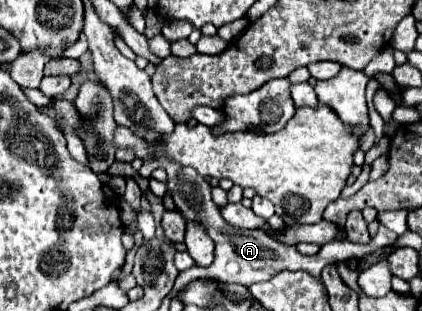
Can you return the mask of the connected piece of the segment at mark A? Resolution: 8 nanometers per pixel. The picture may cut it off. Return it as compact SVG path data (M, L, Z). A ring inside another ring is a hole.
M158 152L156 156L144 160L144 164L140 168L140 174L144 178L148 178L150 172L156 170L156 168L166 170L166 174L168 174L168 180L166 180L168 194L172 196L172 200L178 206L178 212L184 216L184 220L200 224L206 230L206 234L214 240L214 246L216 246L216 252L214 252L216 258L214 258L212 266L210 268L190 268L190 270L180 272L178 278L176 278L176 284L174 284L176 290L182 290L182 286L186 286L186 282L190 282L190 278L202 278L202 276L222 280L222 282L238 282L238 284L244 284L244 286L252 286L256 282L270 280L274 274L278 274L282 270L306 270L316 278L321 278L322 268L326 264L334 264L334 262L340 262L340 260L346 262L350 258L362 258L362 256L366 256L366 254L370 254L376 249L394 246L398 238L396 233L380 225L377 234L368 244L354 244L350 240L344 240L344 242L334 240L334 242L324 244L322 250L316 256L302 256L294 246L286 246L286 244L270 238L268 234L262 234L262 230L234 230L234 226L230 226L220 216L218 206L210 198L210 184L198 172L186 174L180 162L174 162L174 158Z

